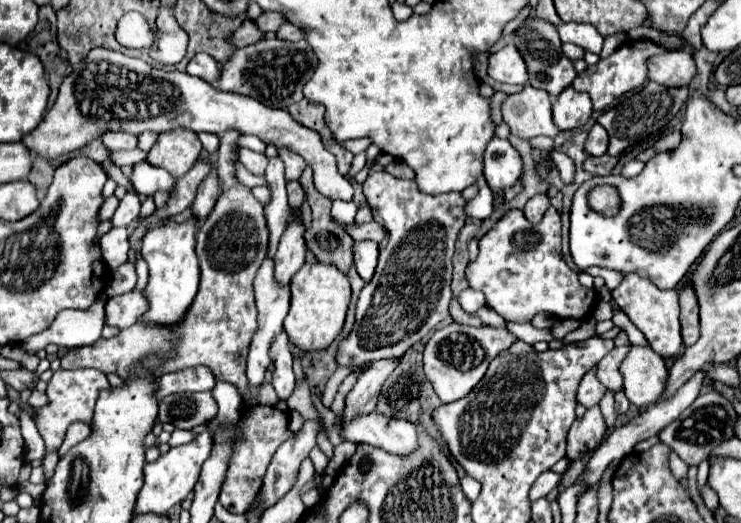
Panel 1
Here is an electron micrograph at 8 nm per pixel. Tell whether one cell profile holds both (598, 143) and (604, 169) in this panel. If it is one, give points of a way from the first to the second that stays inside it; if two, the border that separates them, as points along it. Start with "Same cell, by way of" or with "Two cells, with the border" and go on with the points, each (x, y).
Two cells, with the border (589, 157), (603, 156), (607, 153)

